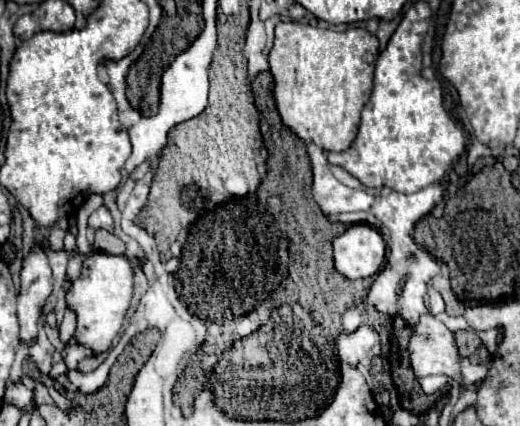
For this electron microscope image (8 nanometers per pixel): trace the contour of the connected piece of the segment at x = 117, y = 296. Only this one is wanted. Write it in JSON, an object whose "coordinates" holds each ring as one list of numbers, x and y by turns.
{"coordinates":[[93,252,85,258,81,276,71,284,67,292,67,304,77,312,77,340,101,354,111,348,113,338,123,326,123,316,133,296,133,264,125,256,113,256,105,252]]}

